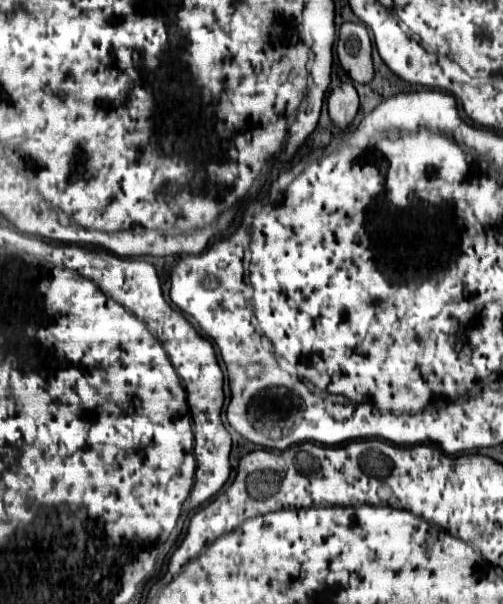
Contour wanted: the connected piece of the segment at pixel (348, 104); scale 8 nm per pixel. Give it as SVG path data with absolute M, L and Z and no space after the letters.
M342 84L334 88L328 96L328 112L336 126L346 128L358 112L358 92L352 84Z

